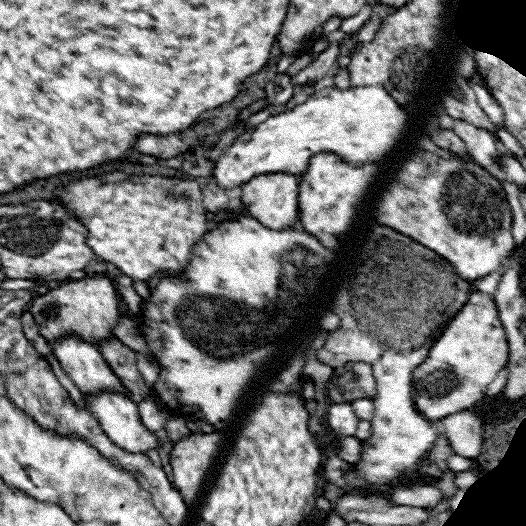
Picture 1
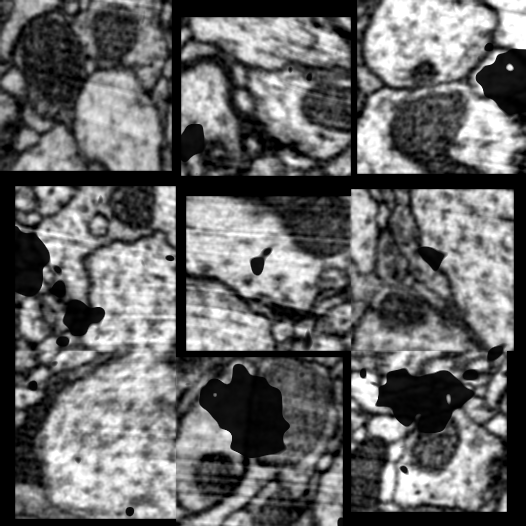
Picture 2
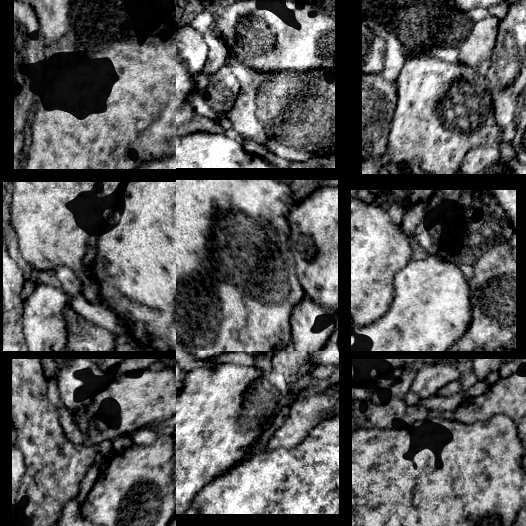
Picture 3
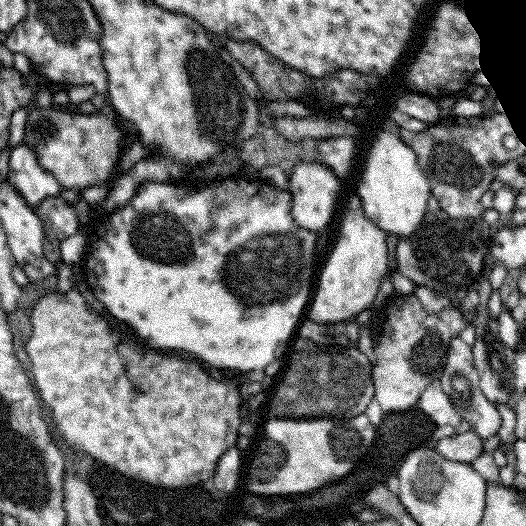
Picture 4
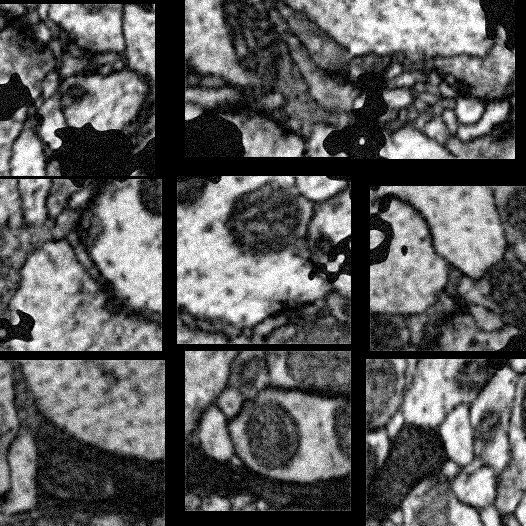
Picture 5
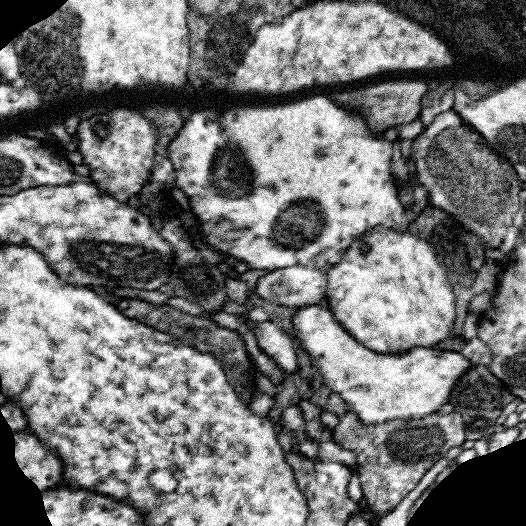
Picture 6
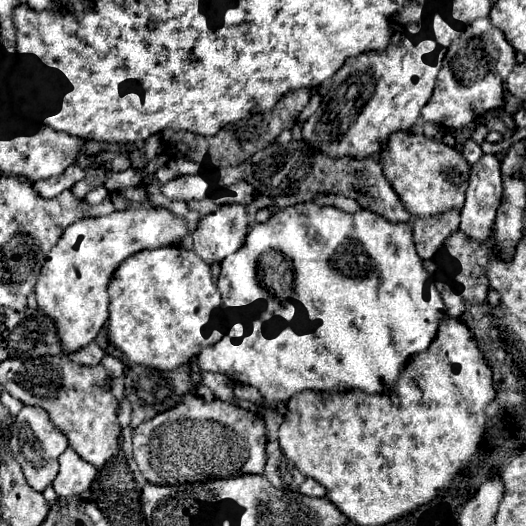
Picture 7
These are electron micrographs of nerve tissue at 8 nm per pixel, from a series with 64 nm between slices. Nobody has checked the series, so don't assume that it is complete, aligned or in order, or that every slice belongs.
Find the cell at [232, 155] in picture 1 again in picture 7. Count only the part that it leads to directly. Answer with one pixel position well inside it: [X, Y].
[71, 288]

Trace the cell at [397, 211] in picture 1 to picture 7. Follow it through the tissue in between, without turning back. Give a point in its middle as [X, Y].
[77, 399]

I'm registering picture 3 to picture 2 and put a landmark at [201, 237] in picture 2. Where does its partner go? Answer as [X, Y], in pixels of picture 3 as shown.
[162, 199]

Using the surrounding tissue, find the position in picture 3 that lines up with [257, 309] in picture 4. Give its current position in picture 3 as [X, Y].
[231, 215]

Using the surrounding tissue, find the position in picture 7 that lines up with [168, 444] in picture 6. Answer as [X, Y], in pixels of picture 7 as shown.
[183, 49]

